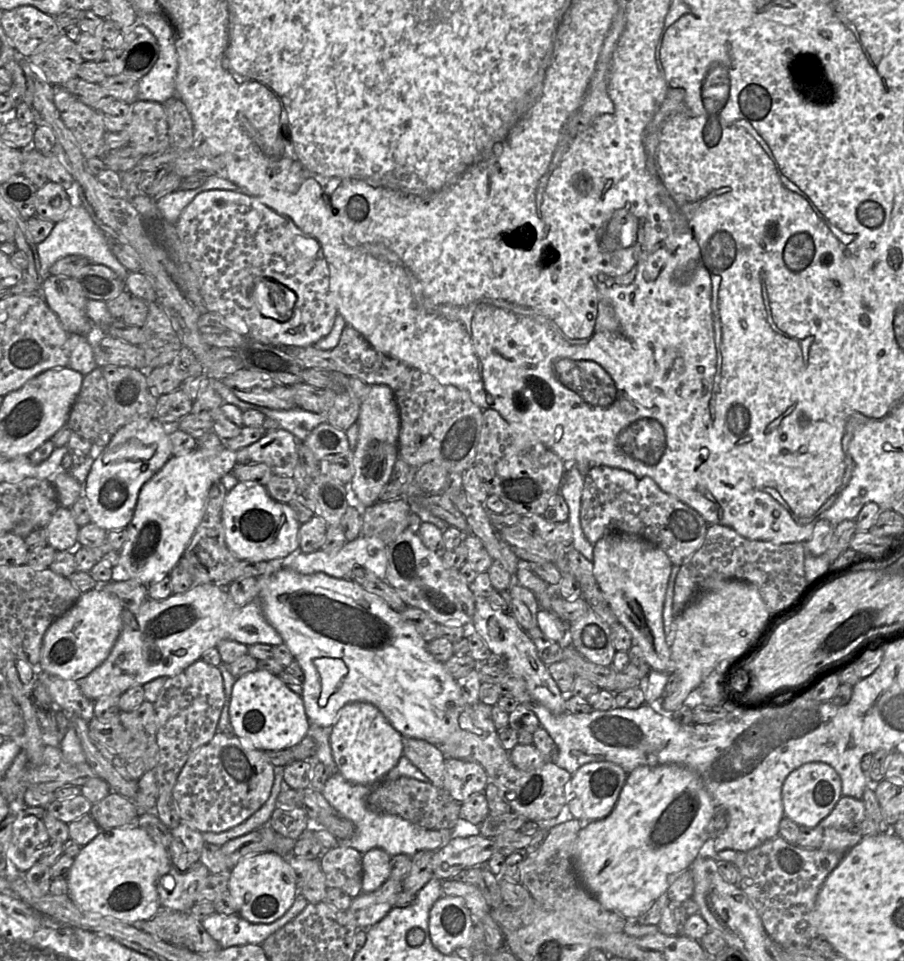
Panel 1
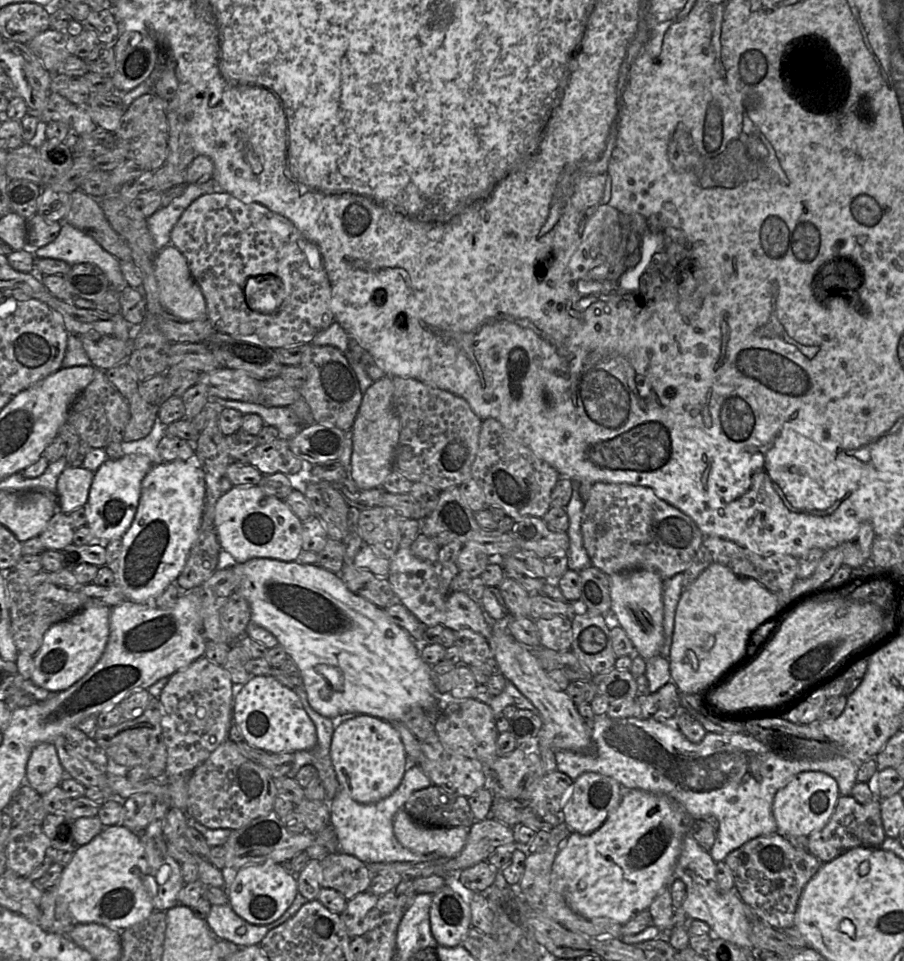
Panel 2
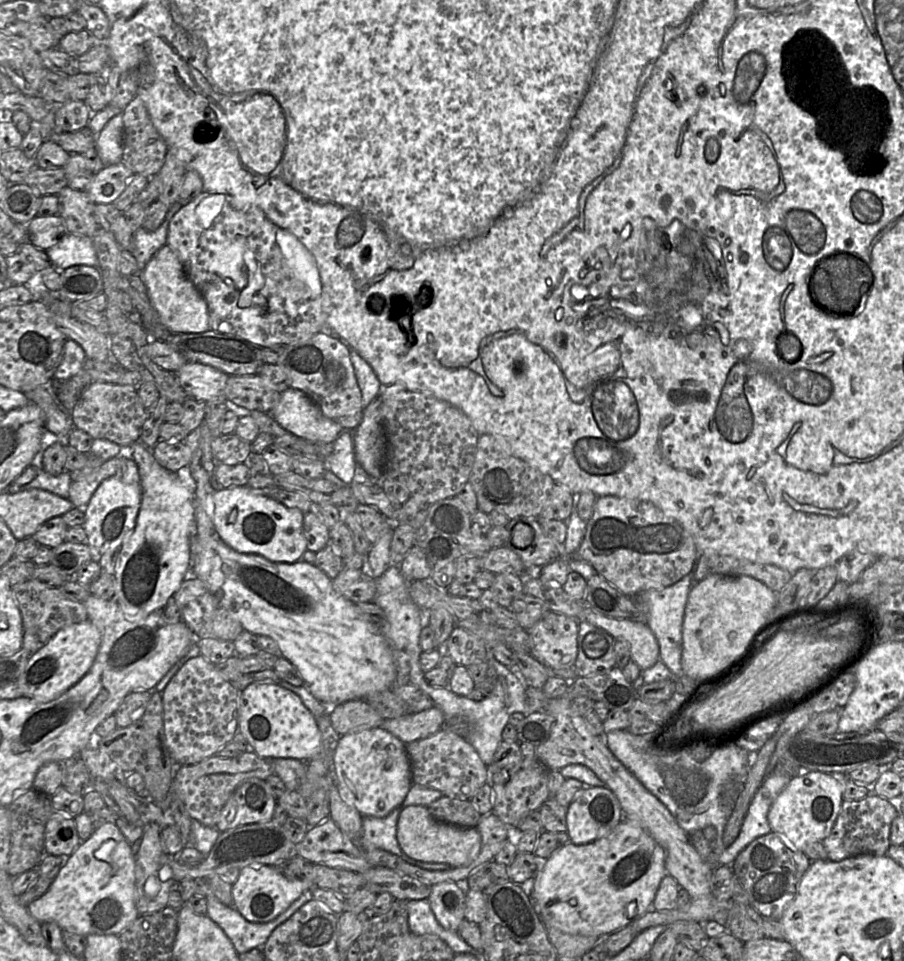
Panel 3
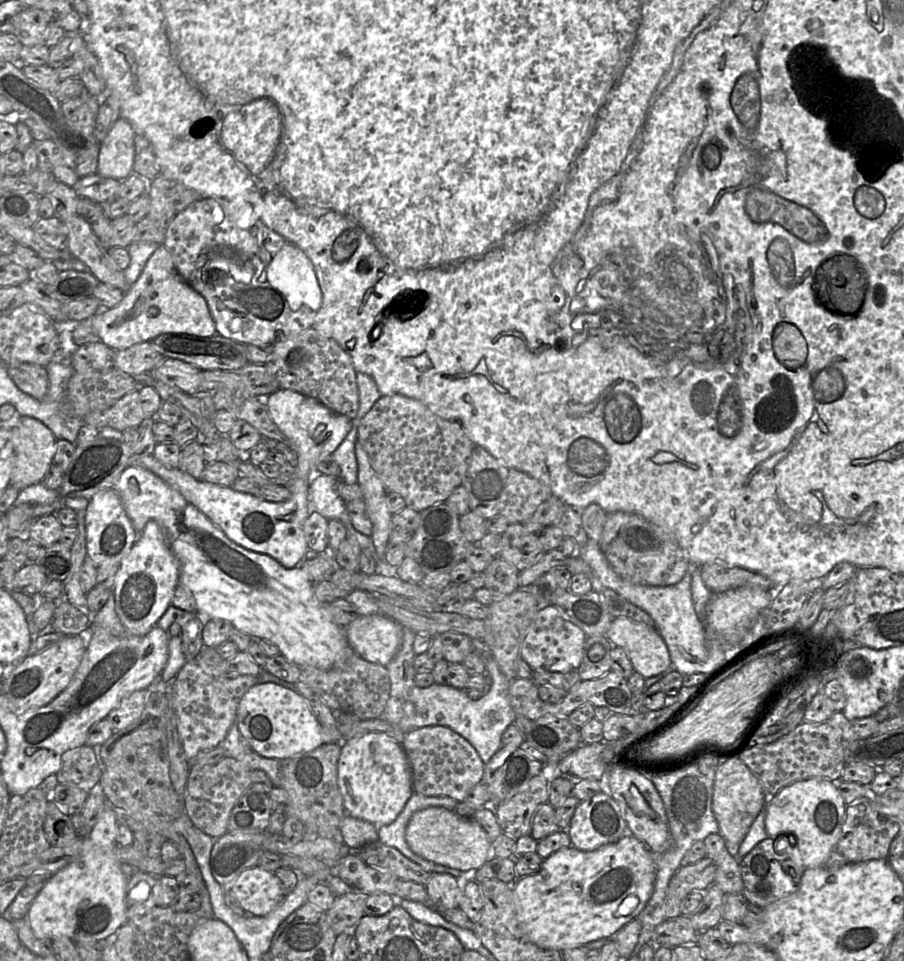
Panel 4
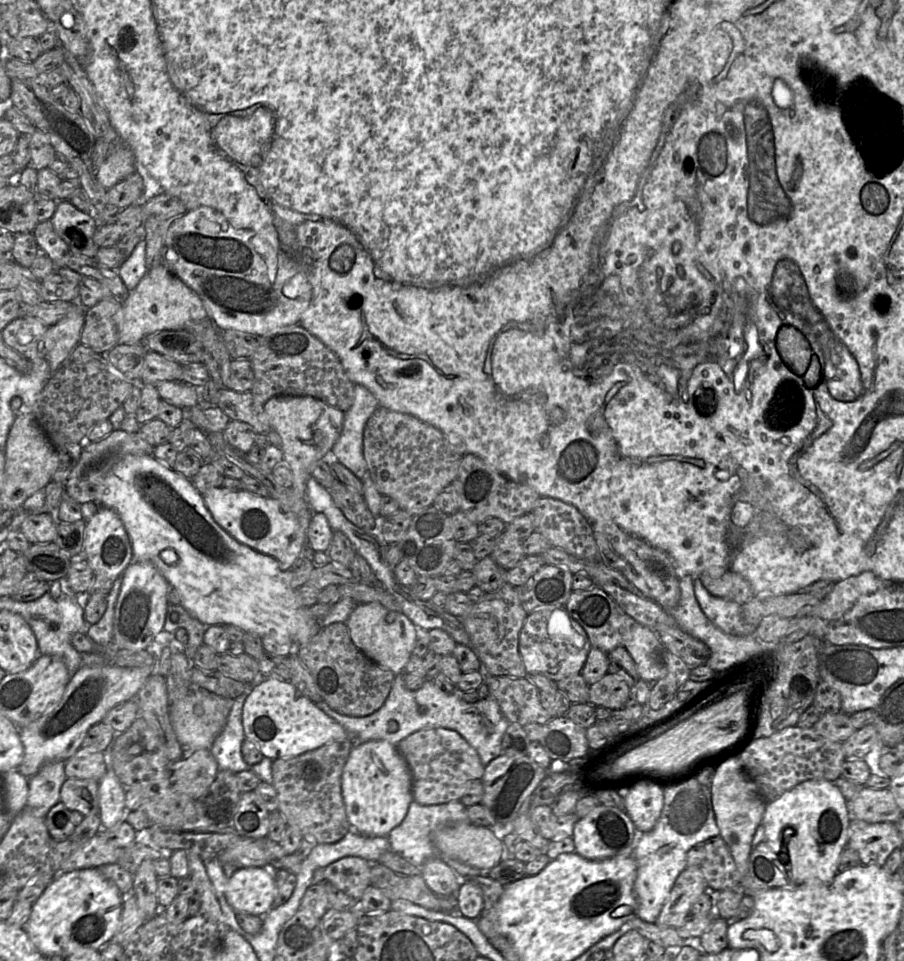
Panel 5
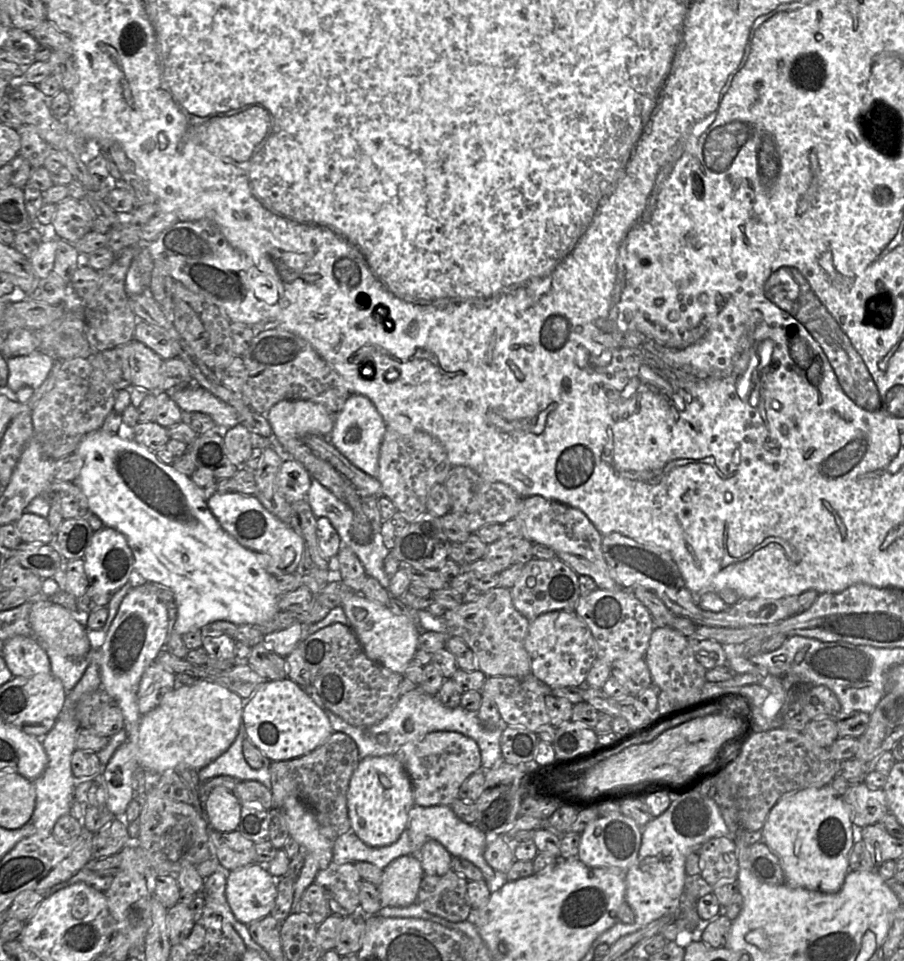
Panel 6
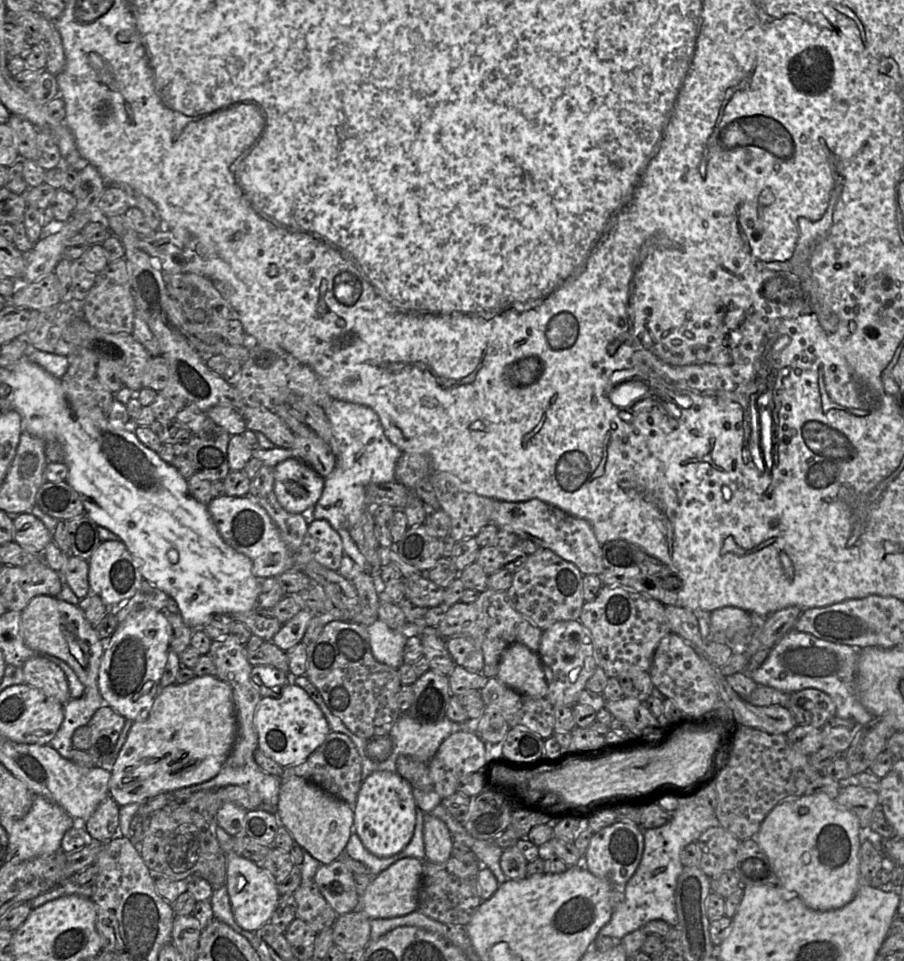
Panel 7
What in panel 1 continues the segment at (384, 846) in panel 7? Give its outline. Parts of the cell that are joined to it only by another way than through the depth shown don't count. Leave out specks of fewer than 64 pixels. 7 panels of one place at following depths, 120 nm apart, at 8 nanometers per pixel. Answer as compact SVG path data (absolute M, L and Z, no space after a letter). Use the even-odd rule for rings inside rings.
M368 702L344 706L331 727L331 748L338 771L355 784L371 784L392 770L403 755L404 736L383 712Z

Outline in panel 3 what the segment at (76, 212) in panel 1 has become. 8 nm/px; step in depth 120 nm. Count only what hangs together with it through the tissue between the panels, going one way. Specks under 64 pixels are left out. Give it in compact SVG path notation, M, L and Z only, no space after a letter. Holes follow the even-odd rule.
M67 233L56 245L45 250L54 268L61 271L75 265L98 267L93 237Z

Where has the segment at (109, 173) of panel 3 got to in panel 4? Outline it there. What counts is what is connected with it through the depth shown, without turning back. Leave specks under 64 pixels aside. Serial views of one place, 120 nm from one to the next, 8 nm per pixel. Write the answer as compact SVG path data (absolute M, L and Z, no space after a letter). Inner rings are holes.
M94 173L79 178L72 188L79 197L89 198L97 203L109 203L117 197L121 182Z

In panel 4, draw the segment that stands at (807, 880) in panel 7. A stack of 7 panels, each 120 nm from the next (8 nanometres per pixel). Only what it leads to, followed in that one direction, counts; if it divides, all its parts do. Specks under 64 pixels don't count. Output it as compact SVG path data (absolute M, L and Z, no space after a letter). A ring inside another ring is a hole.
M809 778L783 787L766 803L765 830L775 841L775 849L784 853L798 866L823 867L841 835L846 803L835 782L825 778Z

